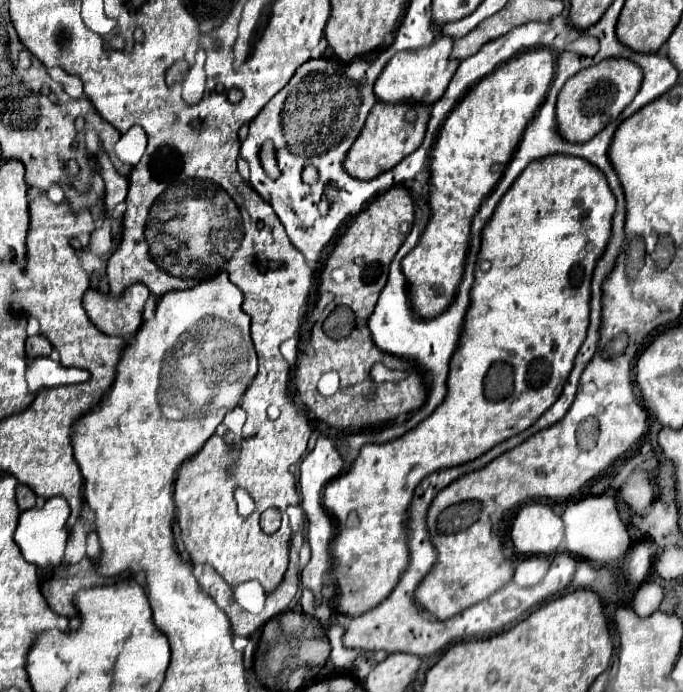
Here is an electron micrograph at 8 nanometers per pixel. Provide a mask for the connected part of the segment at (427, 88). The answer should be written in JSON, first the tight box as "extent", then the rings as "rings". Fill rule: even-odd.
{"extent":[375,37,457,105],"rings":[[[439,37],[433,45],[417,51],[401,51],[397,53],[383,69],[375,83],[375,97],[381,103],[405,103],[405,105],[433,105],[439,101],[457,71],[457,61],[451,59],[453,39],[451,37]]]}

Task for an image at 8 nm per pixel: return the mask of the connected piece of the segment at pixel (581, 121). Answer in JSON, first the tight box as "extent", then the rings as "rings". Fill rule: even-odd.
{"extent":[557,59,641,141],"rings":[[[605,59],[575,73],[561,89],[557,99],[557,129],[565,141],[589,141],[595,137],[609,121],[617,119],[619,113],[637,95],[641,85],[641,67],[629,63],[627,59]]]}

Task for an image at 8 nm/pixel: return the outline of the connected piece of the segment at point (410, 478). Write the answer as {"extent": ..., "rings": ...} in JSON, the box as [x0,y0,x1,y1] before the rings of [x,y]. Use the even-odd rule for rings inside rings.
{"extent":[323,155,615,617],"rings":[[[561,155],[533,161],[533,165],[517,177],[509,193],[501,197],[493,217],[483,229],[471,305],[461,327],[457,351],[451,357],[443,403],[403,437],[383,445],[361,447],[351,469],[337,477],[337,481],[329,481],[325,487],[323,505],[333,521],[337,521],[333,537],[337,595],[331,599],[337,613],[359,617],[377,607],[397,585],[409,563],[405,537],[407,507],[415,487],[427,475],[481,457],[495,445],[531,427],[557,401],[573,369],[575,355],[585,341],[589,327],[591,275],[605,243],[609,243],[613,213],[615,197],[605,175],[579,157]],[[481,261],[491,261],[489,271],[479,267]]]}

